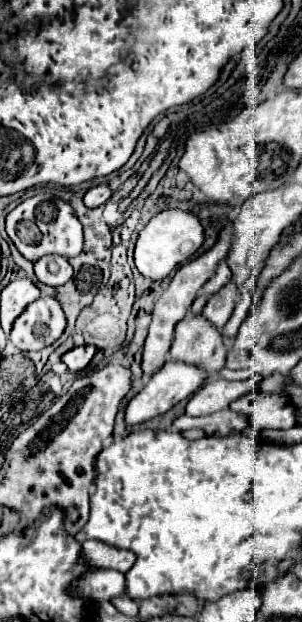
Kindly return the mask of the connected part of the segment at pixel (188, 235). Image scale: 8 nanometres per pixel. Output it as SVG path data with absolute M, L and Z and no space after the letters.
M166 208L158 212L150 222L140 230L136 248L134 248L134 264L138 272L150 280L162 280L172 270L180 268L188 258L196 254L196 250L204 242L204 230L196 214L184 212L178 208Z

